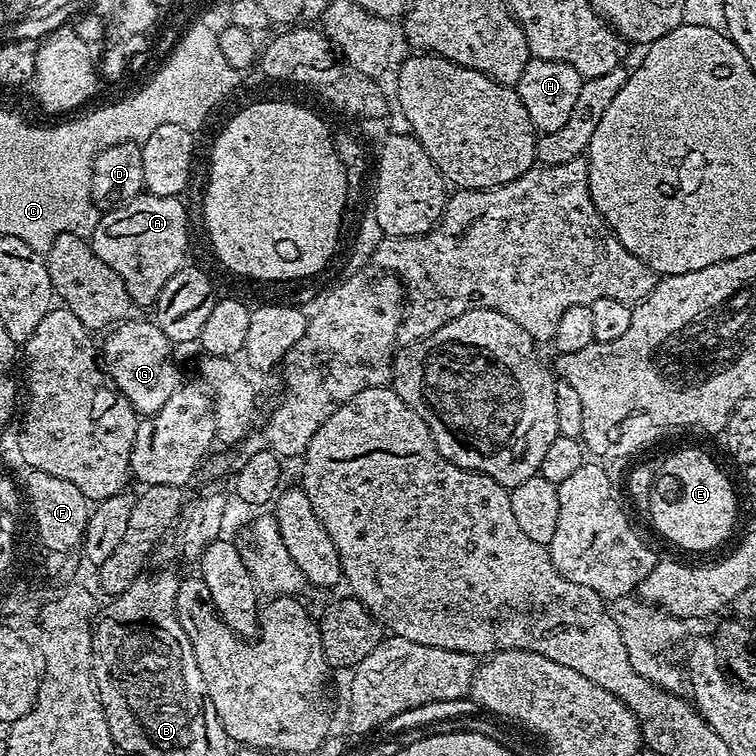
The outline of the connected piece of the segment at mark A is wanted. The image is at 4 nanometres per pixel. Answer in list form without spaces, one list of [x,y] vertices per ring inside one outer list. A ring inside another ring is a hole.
[[[141,194],[133,200],[117,203],[109,212],[101,215],[96,229],[92,231],[90,243],[94,254],[124,280],[126,294],[137,306],[155,305],[158,294],[162,294],[162,286],[170,282],[170,278],[178,269],[185,267],[184,255],[188,252],[188,212],[184,209],[183,199],[180,196],[149,196]]]

